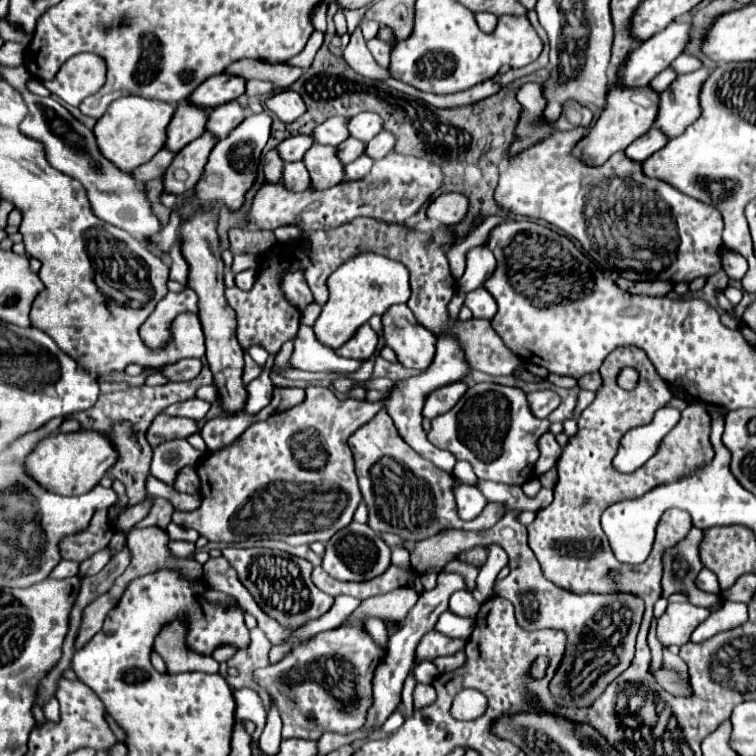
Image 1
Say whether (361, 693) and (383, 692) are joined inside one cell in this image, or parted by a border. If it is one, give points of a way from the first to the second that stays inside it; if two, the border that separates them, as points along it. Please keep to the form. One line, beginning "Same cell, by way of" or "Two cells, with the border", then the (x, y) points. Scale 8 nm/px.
Two cells, with the border (318, 740), (324, 733), (329, 731), (348, 734), (360, 730), (365, 725), (365, 716), (373, 701), (373, 676), (377, 666), (384, 660), (386, 653)

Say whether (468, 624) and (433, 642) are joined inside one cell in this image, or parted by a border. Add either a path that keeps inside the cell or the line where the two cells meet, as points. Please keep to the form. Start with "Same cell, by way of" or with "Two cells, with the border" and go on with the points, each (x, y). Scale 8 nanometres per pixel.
Two cells, with the border (434, 629), (436, 631), (439, 631), (440, 633), (443, 633), (444, 635), (447, 635), (448, 637), (463, 638), (463, 640), (467, 640)

